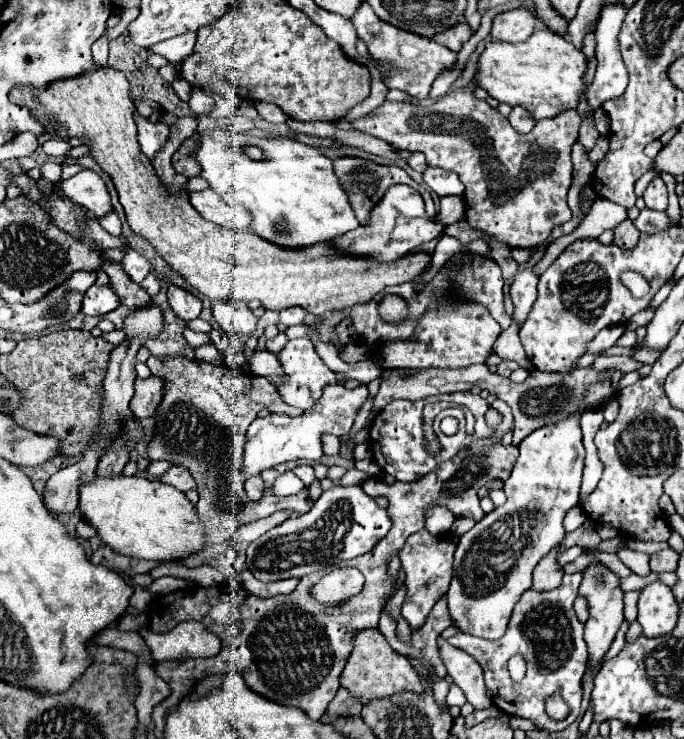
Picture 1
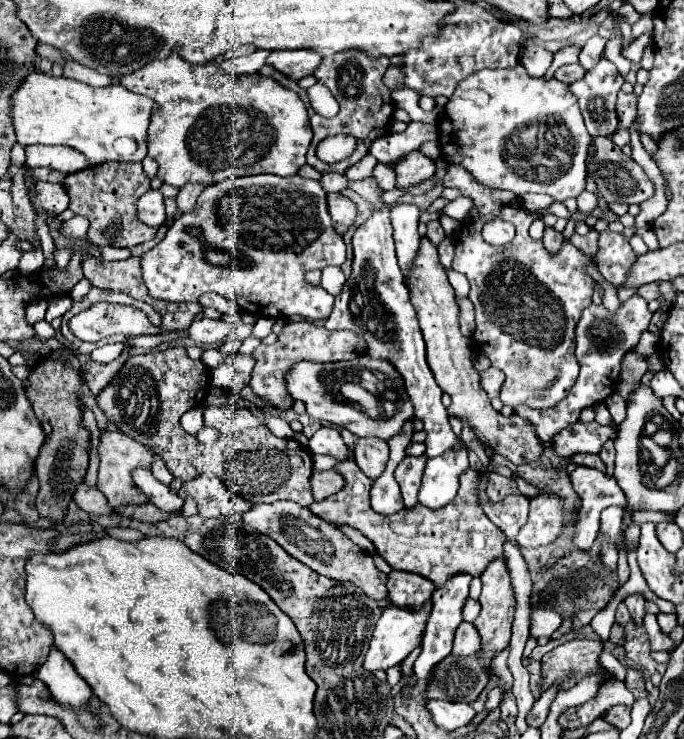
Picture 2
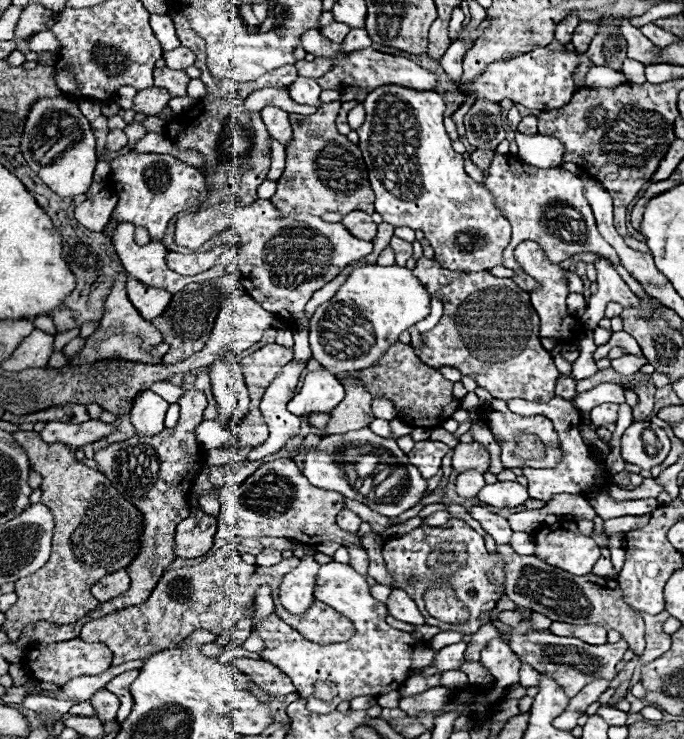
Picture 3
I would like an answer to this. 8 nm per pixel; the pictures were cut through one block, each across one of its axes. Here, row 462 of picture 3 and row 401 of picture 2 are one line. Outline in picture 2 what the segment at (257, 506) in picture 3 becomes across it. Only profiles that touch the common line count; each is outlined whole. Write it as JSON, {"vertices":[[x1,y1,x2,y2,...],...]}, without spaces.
{"vertices":[[288,322,288,324,284,324,282,332,278,334,278,340,272,346,260,344,254,350,256,366,252,370,250,388,254,390,254,394,258,398,268,402,270,406,274,406,278,410,286,410,294,404,294,398,286,392,284,376,294,364,298,364,302,360,310,360,316,364,342,362,342,360,352,360,354,356,362,356,364,352,366,352,366,344,362,344,362,340,358,340,358,336,354,336,354,332,330,332,326,328,318,328,316,324]]}

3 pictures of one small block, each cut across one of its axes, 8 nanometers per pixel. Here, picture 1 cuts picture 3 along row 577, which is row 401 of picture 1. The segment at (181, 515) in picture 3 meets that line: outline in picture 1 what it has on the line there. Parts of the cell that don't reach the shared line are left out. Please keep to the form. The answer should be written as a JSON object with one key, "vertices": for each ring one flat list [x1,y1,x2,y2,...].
{"vertices":[[158,376,136,378,134,398,130,400,130,410,138,418,150,418,164,396,164,380]]}

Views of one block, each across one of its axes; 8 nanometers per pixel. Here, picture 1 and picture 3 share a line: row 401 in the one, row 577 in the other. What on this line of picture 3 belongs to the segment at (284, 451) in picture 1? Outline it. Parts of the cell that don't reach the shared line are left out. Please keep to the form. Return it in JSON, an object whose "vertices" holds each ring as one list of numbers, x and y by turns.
{"vertices":[[330,562,324,564,316,578,316,600,326,602,336,612,348,616,354,622,356,634,342,644,312,644,310,640,302,638,290,624,280,620,276,614,266,616,258,632,264,638,264,648,260,658,278,666,286,676,290,676,296,692,304,698,312,694,314,682,318,680,332,680,338,684,338,698,332,702,322,702,316,698,308,698,306,708,310,712,334,712,340,702,350,702,356,696,382,696,394,692,402,686,402,682,418,670,432,666,436,654,424,640,416,640,410,632,396,630,386,624,388,610,382,602,370,596,370,586,366,584,366,576,358,574,352,566]]}

